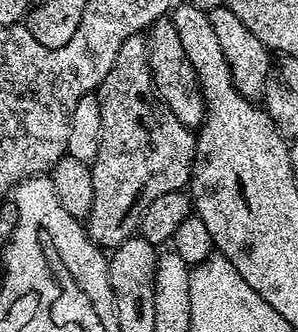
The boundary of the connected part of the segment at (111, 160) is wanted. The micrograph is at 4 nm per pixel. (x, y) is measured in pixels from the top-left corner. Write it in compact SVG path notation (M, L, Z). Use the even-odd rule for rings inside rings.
M133 34L123 40L123 48L119 48L119 56L115 56L111 72L107 72L103 84L97 87L95 93L99 100L99 112L103 115L103 128L97 159L91 163L93 199L87 219L87 233L96 246L111 252L123 244L123 240L134 237L140 231L145 209L159 200L159 196L167 196L167 192L176 190L184 191L190 185L197 140L194 131L182 124L157 97L149 71L149 43L141 34Z

